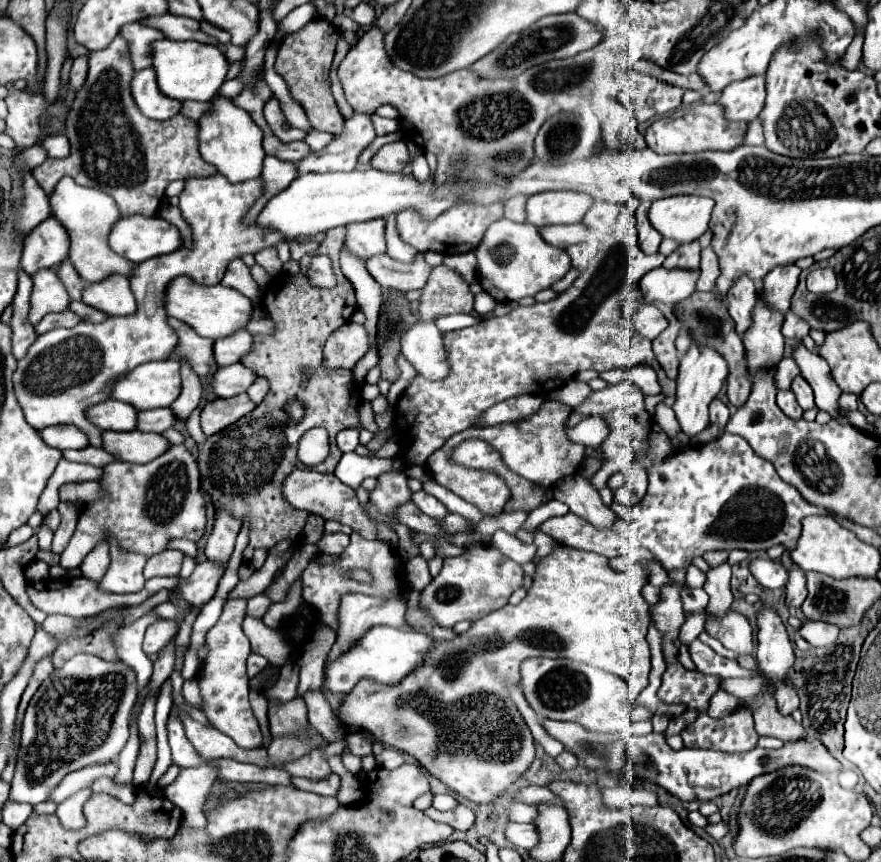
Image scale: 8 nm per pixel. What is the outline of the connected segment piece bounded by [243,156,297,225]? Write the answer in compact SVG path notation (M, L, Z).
M267 156L261 178L265 182L264 193L244 217L243 221L246 225L256 221L259 212L275 192L285 190L297 178L297 170L295 170L295 164L291 164L291 162L283 162L283 160L275 160L271 156Z

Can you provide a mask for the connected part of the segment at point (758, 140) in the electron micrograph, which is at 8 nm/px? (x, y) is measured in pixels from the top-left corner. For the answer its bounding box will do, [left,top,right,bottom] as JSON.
[743,118,764,146]

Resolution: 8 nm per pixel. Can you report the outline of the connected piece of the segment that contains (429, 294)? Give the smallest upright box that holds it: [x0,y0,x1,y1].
[419,264,473,322]

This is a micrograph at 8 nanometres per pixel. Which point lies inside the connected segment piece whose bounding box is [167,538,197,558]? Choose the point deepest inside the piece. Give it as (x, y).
(187, 546)

